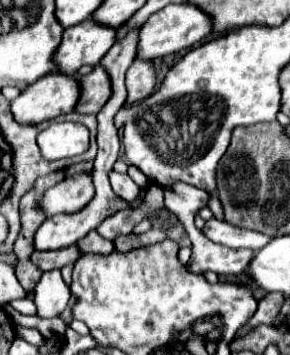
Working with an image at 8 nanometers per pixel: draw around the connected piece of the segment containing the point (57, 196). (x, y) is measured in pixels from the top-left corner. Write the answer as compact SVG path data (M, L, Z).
M80 173L74 177L66 177L58 185L50 187L38 201L40 211L46 217L54 217L58 213L76 213L84 205L88 205L94 197L94 185L90 173Z

